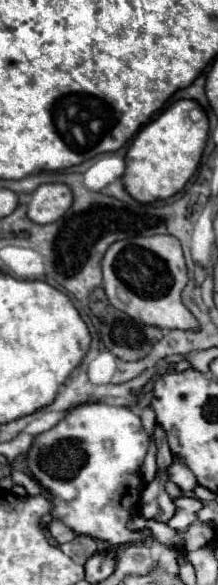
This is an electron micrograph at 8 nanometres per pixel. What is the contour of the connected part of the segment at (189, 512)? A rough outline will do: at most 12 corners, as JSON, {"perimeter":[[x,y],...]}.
{"perimeter":[[174,499],[176,513],[166,525],[186,531],[198,519],[202,501]]}

